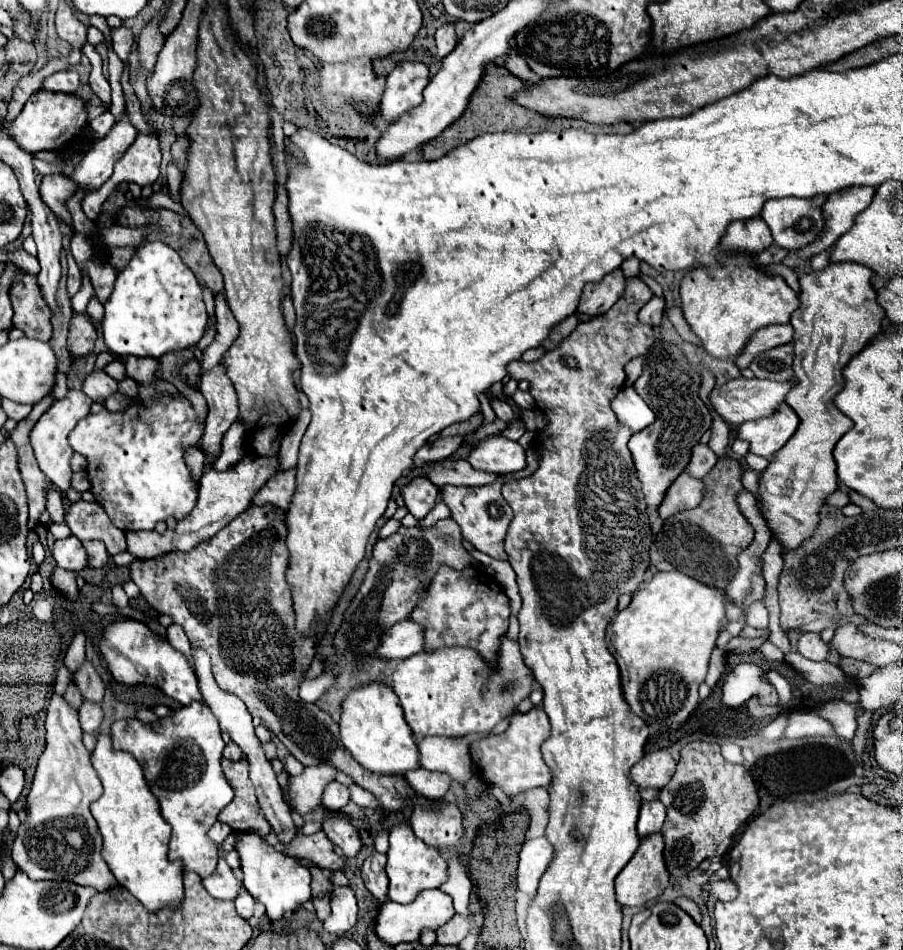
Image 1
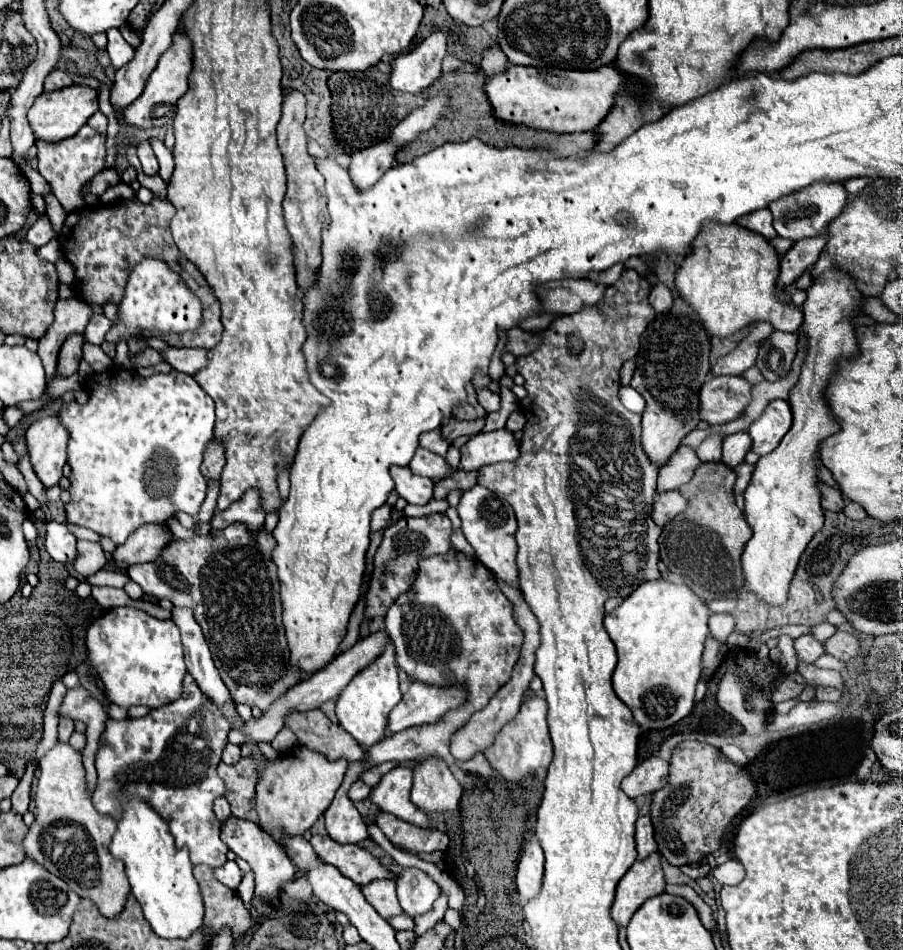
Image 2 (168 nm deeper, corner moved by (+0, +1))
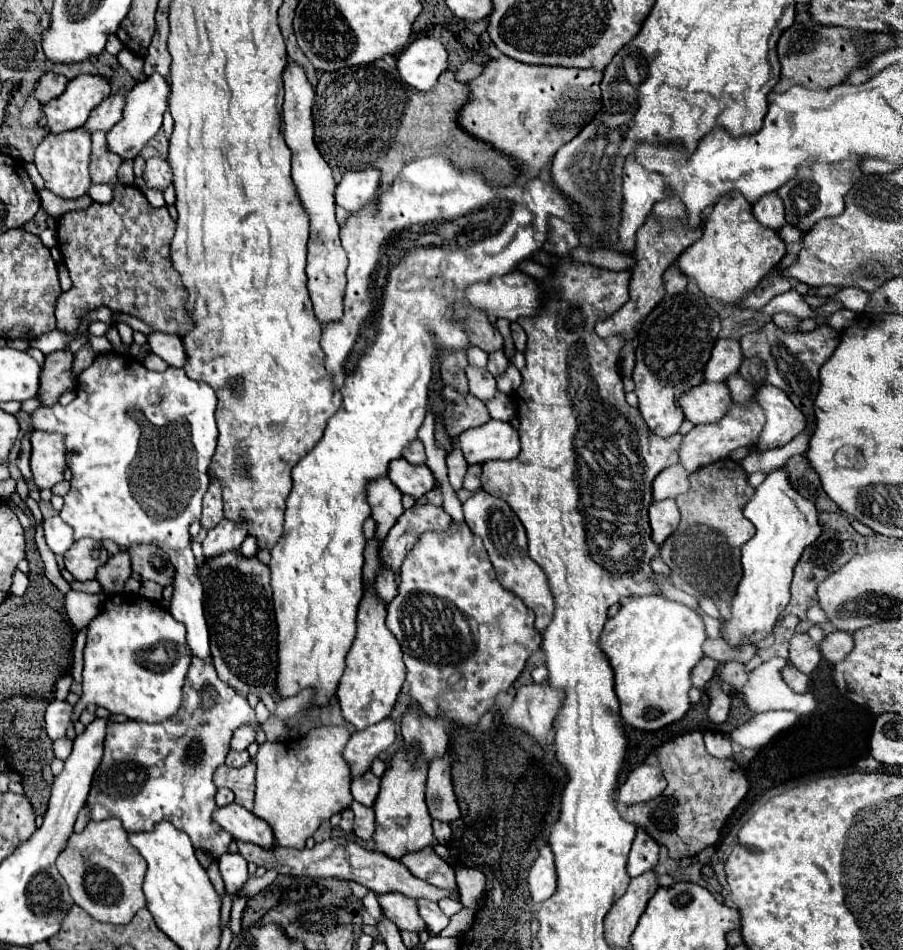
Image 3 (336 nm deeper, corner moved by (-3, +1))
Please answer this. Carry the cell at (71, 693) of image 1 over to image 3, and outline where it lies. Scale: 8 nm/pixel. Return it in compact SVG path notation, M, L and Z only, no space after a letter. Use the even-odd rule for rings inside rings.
M61 737L61 739L53 741L53 751L55 751L57 759L65 761L71 755L71 747L73 747L73 741L69 737Z

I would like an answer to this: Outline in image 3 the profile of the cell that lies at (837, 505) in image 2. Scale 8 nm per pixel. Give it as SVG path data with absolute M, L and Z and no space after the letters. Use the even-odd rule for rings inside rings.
M795 455L787 461L787 469L789 469L789 479L793 483L793 487L797 487L797 491L801 495L805 495L807 499L811 499L819 511L833 511L837 513L839 507L825 495L819 475L815 473L815 469L809 465L807 457L803 455Z

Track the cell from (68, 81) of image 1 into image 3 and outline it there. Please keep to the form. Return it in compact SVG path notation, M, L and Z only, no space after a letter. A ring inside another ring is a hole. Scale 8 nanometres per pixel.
M45 73L39 83L37 83L37 89L35 89L35 95L41 103L47 103L49 99L61 95L65 91L65 85L67 85L67 77L65 75L59 75L59 73Z

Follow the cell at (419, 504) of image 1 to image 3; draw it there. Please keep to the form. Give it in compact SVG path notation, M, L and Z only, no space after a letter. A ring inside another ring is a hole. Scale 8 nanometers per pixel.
M395 459L389 465L387 477L393 481L393 485L397 485L399 491L415 499L419 499L421 495L425 495L427 491L435 487L435 477L427 465L417 467L417 465L407 463L405 459Z

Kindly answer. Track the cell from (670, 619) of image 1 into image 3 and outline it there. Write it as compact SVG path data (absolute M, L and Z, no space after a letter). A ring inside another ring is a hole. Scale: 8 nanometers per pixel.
M663 595L633 597L615 617L607 619L601 649L615 671L615 693L621 703L623 723L643 731L657 731L683 719L691 707L691 671L703 657L705 639L701 615Z

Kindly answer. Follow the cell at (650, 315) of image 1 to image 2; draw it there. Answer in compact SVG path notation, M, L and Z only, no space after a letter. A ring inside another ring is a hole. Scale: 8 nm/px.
M656 283L650 291L650 305L656 309L656 311L668 311L674 303L674 297L670 293L670 289L664 285L664 283Z

